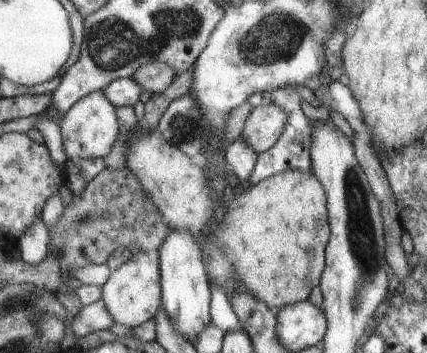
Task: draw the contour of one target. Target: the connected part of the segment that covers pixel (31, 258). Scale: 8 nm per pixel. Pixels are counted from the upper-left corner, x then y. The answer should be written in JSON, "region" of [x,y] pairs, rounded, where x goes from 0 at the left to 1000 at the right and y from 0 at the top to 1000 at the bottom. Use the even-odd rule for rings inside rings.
{"region":[[[94,618],[84,635],[75,635],[70,652],[47,674],[42,697],[54,739],[70,751],[98,748],[117,722],[117,680],[112,640],[101,618]]]}

